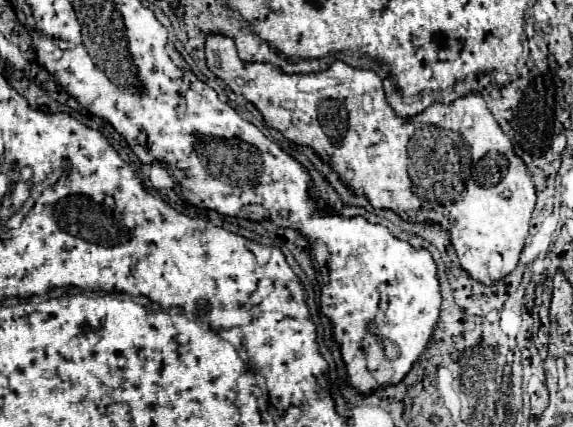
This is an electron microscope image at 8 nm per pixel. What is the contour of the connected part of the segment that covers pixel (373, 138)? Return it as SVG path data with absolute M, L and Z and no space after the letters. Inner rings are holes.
M218 34L206 40L206 62L234 94L242 94L260 110L268 126L282 132L286 140L312 148L340 176L342 184L356 196L366 196L376 210L392 210L410 222L418 220L418 224L440 224L450 236L462 270L466 270L472 280L492 286L514 272L528 236L536 190L526 174L524 162L514 154L510 140L492 118L482 96L470 94L454 100L452 106L434 104L422 114L402 120L388 106L382 80L372 70L358 70L344 62L334 62L328 70L310 76L310 90L302 90L300 76L288 76L270 64L242 62L234 42ZM466 158L470 158L470 166L464 166Z

